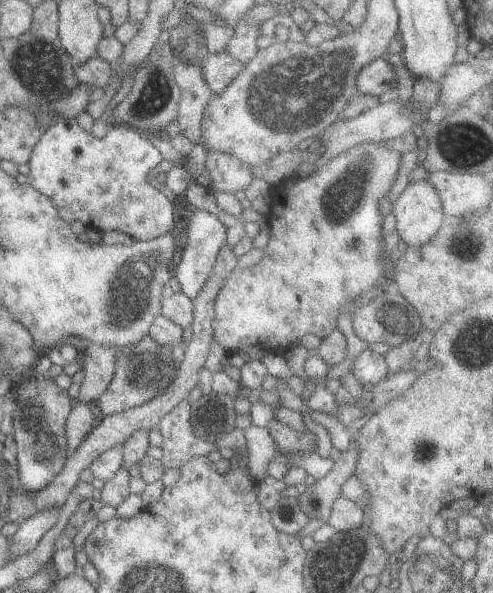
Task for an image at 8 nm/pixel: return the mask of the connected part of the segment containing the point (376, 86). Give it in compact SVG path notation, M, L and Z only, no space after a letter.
M384 57L371 60L356 73L354 86L359 94L380 96L392 87L396 87L394 69Z

